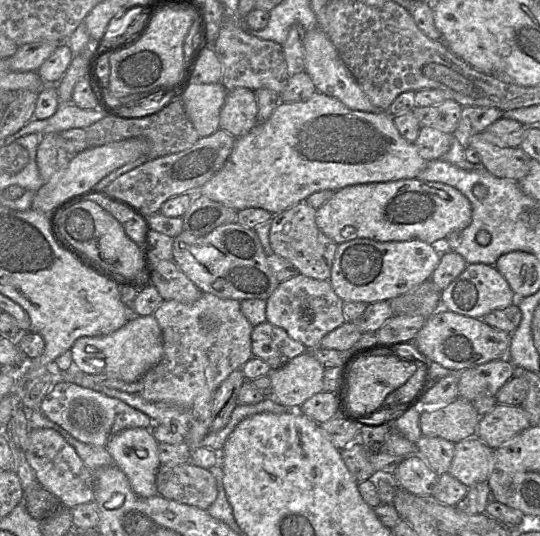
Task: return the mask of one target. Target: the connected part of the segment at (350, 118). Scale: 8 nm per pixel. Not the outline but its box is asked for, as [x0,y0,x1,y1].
[197,92,427,215]

